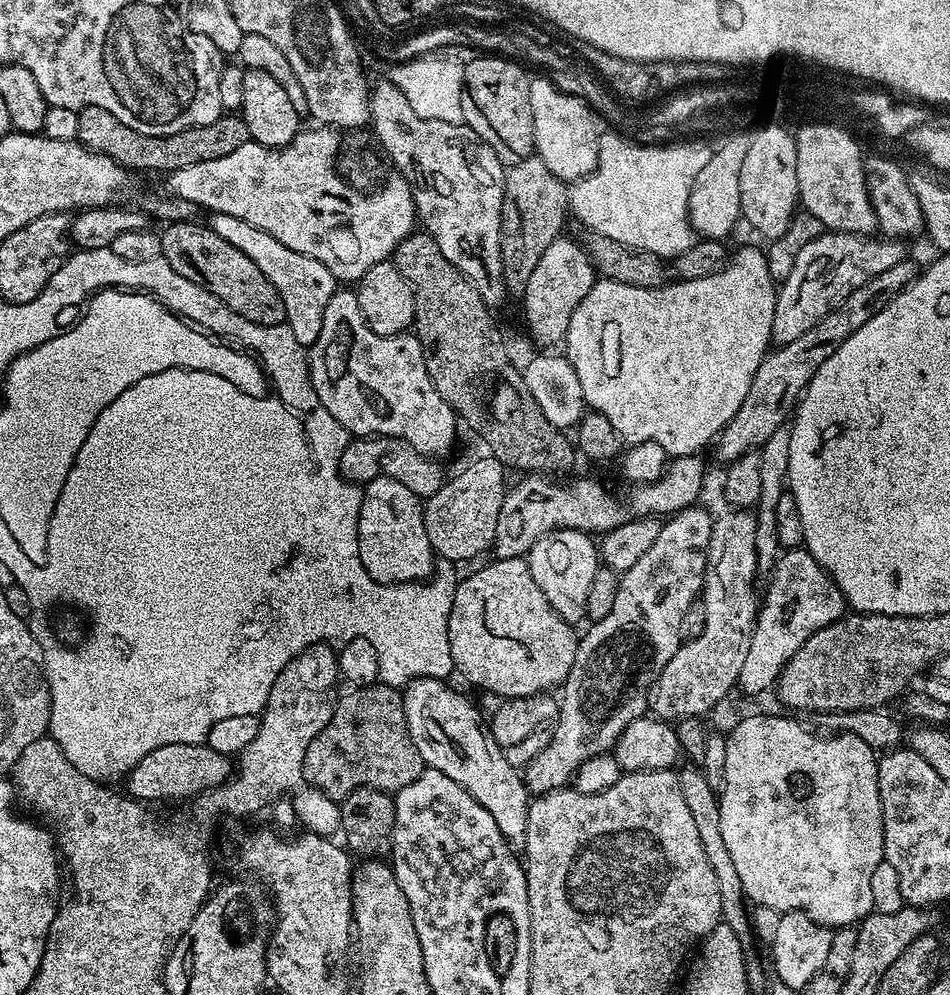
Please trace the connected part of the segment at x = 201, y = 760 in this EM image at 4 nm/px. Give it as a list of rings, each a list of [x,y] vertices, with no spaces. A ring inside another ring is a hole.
[[[206,742],[158,746],[158,750],[150,750],[150,754],[146,754],[146,758],[142,758],[142,762],[138,762],[138,766],[134,766],[128,773],[126,792],[133,800],[141,802],[180,800],[183,796],[194,798],[216,787],[233,771],[233,768],[233,761],[229,757],[223,756]]]

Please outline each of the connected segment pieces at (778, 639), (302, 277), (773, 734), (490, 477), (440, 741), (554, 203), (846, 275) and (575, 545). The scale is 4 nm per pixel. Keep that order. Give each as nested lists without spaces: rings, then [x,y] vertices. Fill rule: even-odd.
[[[803,547],[787,549],[777,559],[770,573],[772,581],[768,593],[762,596],[750,650],[743,663],[738,688],[748,696],[756,696],[773,687],[780,678],[780,671],[794,658],[794,654],[818,630],[839,620],[845,615],[846,605],[840,587],[832,582],[831,576],[820,567],[817,560]]]
[[[213,212],[210,216],[210,226],[218,238],[225,242],[231,242],[274,282],[274,290],[282,297],[282,306],[284,307],[284,319],[294,333],[294,338],[305,346],[311,346],[316,343],[318,330],[322,330],[322,314],[326,314],[326,302],[338,290],[338,281],[334,274],[318,258],[306,258],[306,254],[298,254],[298,250],[290,250],[290,246],[282,246],[274,234],[266,234],[266,230],[258,230],[258,226],[250,226],[242,218],[234,218],[234,214],[222,214]]]
[[[748,716],[745,720],[738,721],[733,726],[732,733],[727,733],[726,736],[726,766],[724,767],[722,787],[718,792],[720,797],[720,821],[722,822],[722,838],[726,841],[726,850],[730,850],[730,858],[734,861],[734,867],[738,870],[738,878],[742,878],[744,895],[753,905],[770,906],[781,914],[786,912],[804,912],[810,918],[814,918],[814,922],[835,930],[837,928],[859,925],[860,921],[869,912],[873,911],[875,905],[872,904],[876,900],[875,894],[872,893],[872,879],[876,876],[876,867],[882,864],[884,860],[884,823],[882,822],[882,802],[880,801],[880,791],[878,790],[878,756],[871,746],[866,742],[862,742],[862,738],[858,738],[849,732],[839,734],[821,734],[819,731],[816,732],[811,732],[806,725],[799,724],[798,721],[791,720],[788,716]]]
[[[486,454],[470,463],[458,474],[452,475],[440,485],[424,504],[424,525],[427,530],[427,537],[430,538],[433,553],[444,560],[450,560],[454,564],[459,564],[462,560],[470,560],[482,552],[488,551],[496,541],[498,514],[501,513],[504,495],[508,489],[506,482],[506,467],[495,457]]]
[[[420,676],[417,680],[404,685],[402,695],[406,710],[406,726],[410,730],[410,738],[425,765],[446,774],[446,778],[454,778],[458,786],[467,790],[470,798],[474,798],[482,806],[486,806],[486,810],[490,810],[490,818],[498,822],[498,830],[502,830],[509,844],[523,845],[530,793],[528,787],[524,785],[524,777],[518,771],[517,765],[510,763],[504,757],[504,752],[498,746],[498,742],[494,742],[491,731],[485,725],[484,728],[480,725],[479,710],[462,693],[455,692],[448,682],[435,680],[429,676]]]
[[[533,154],[522,162],[511,165],[504,173],[504,197],[502,198],[502,226],[500,227],[500,253],[504,267],[504,284],[509,293],[516,298],[523,297],[526,282],[530,282],[530,274],[534,274],[534,266],[538,266],[542,254],[546,254],[546,246],[550,242],[561,239],[564,228],[564,212],[570,208],[570,192],[565,181],[559,180],[550,170],[546,170],[546,162]]]
[[[826,230],[814,242],[806,242],[794,258],[794,270],[790,278],[779,285],[774,306],[774,326],[772,327],[772,344],[779,346],[802,338],[810,326],[818,326],[842,298],[850,298],[858,286],[870,282],[882,270],[898,266],[906,258],[906,252],[899,239],[879,238],[872,240],[871,235],[854,232],[833,232]]]
[[[557,528],[548,532],[526,554],[530,574],[534,574],[534,582],[546,594],[546,602],[554,606],[554,610],[566,621],[575,625],[576,620],[585,619],[586,593],[590,591],[590,582],[594,582],[594,574],[598,567],[598,548],[593,537],[586,532],[573,528]]]

